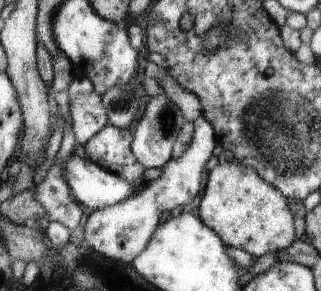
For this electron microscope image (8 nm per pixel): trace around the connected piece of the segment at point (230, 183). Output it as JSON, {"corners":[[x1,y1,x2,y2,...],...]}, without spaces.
{"corners":[[235,162,219,163,208,171,199,202,199,216,222,237,226,246,241,248,256,259,267,253,285,250,295,240,295,218,285,197,274,185,263,180,252,166,238,165]]}

